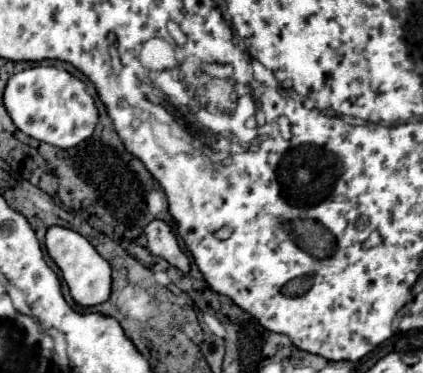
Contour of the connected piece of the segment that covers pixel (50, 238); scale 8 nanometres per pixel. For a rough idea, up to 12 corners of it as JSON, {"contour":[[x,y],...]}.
{"contour":[[53,226],[45,246],[79,306],[111,296],[111,266],[87,238]]}

